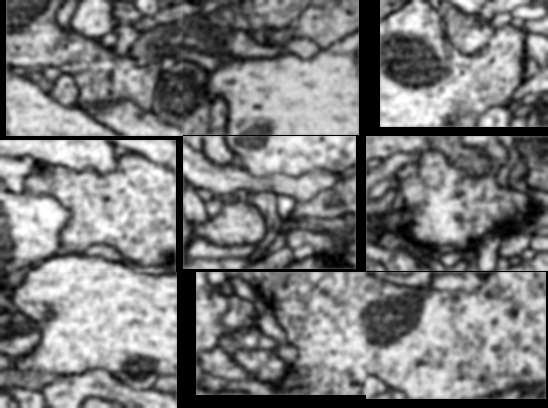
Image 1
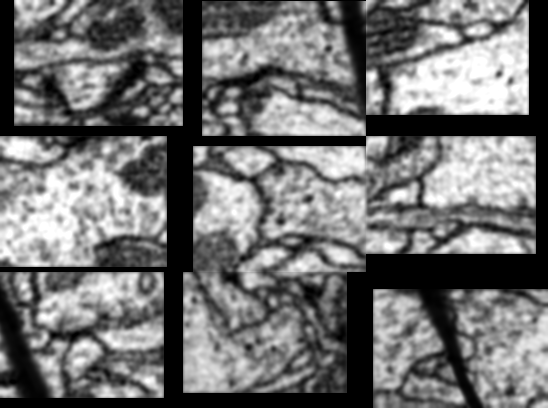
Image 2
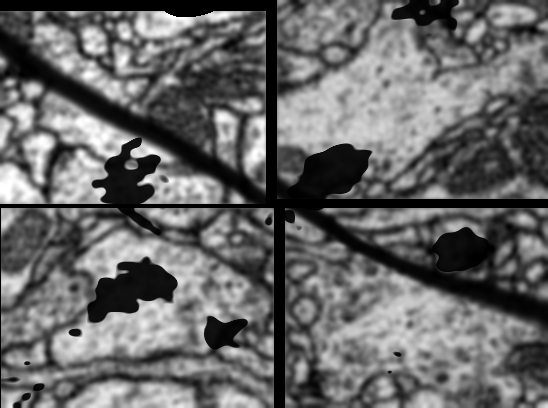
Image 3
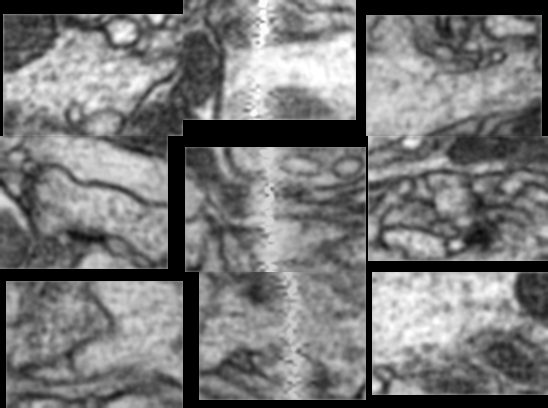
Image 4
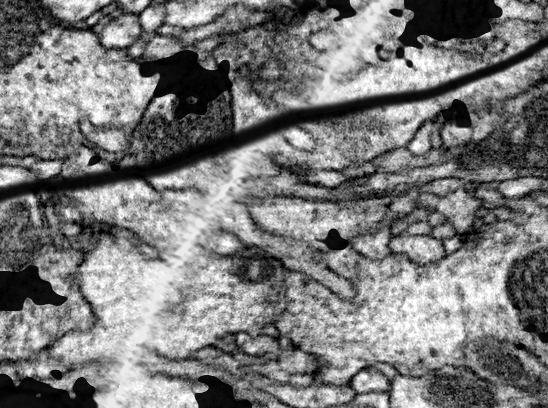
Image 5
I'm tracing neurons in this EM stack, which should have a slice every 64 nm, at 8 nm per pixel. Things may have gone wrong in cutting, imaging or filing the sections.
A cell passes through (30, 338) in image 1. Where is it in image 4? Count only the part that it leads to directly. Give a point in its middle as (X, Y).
(63, 372)

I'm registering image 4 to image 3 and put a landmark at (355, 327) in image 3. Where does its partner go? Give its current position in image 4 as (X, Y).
(352, 325)

